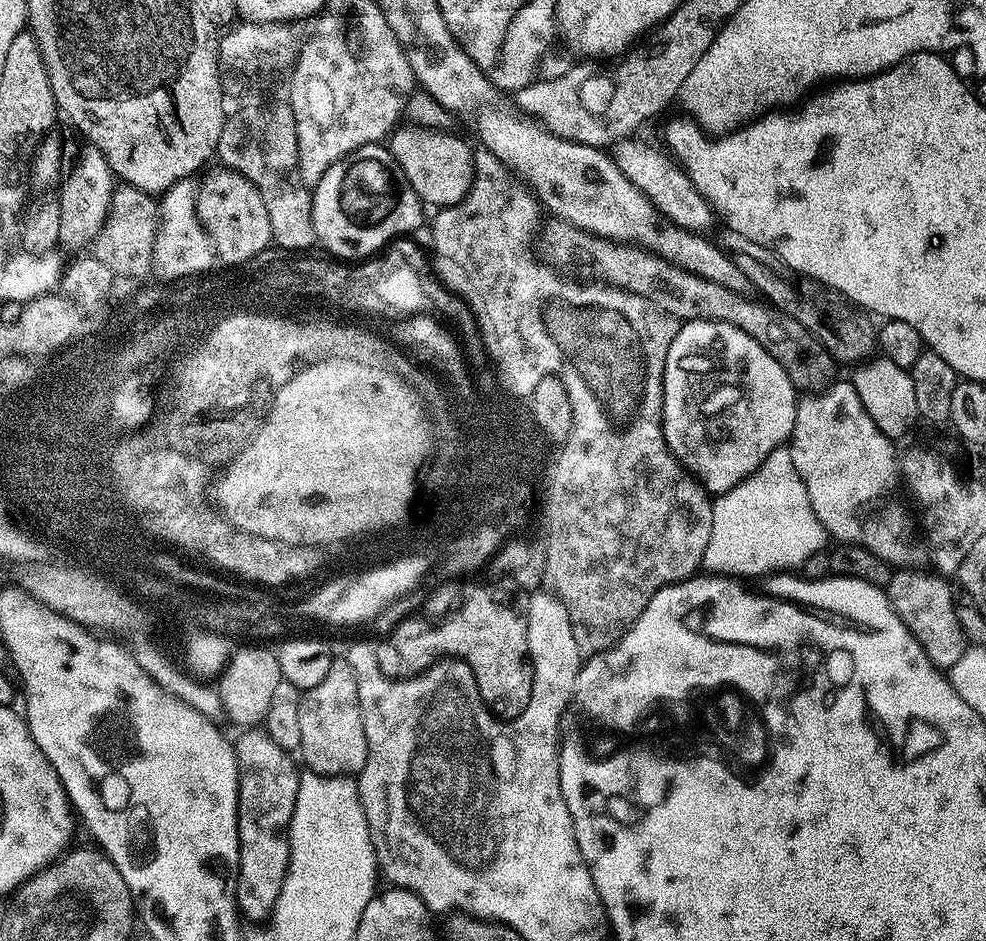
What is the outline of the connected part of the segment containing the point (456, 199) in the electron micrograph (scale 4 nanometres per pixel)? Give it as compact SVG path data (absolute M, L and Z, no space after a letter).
M397 127L390 136L392 156L398 166L402 166L402 174L406 174L410 186L425 205L436 204L437 209L442 209L459 204L472 188L472 177L476 175L473 145L455 136L456 132L452 130L409 127Z

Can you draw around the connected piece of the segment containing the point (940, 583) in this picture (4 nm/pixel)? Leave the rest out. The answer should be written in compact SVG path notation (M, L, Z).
M893 571L886 589L888 601L892 603L898 618L902 618L905 629L911 632L912 639L917 640L928 655L928 663L941 670L951 670L954 662L962 658L966 647L966 637L956 613L954 588L943 575L930 576L924 571Z

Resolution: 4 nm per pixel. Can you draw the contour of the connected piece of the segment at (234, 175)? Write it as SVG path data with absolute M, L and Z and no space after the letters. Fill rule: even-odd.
M216 166L213 172L203 173L204 181L199 181L196 190L196 217L204 227L212 242L213 253L224 263L231 266L235 260L246 263L260 251L266 251L272 244L270 218L266 206L262 206L262 194L242 174L233 168Z

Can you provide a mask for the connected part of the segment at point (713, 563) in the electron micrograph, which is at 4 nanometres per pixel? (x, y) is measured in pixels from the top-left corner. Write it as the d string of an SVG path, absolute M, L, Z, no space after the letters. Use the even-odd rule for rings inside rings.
M791 447L775 448L753 472L747 473L741 483L730 490L730 493L728 498L730 510L714 512L712 537L706 546L703 562L703 567L709 573L729 578L768 576L771 572L784 572L787 568L796 568L799 564L806 563L811 556L825 551L824 543L829 543L830 537L824 531L822 522L818 522L818 514L814 506L810 506L810 494L806 494L806 486L798 470L794 470Z

